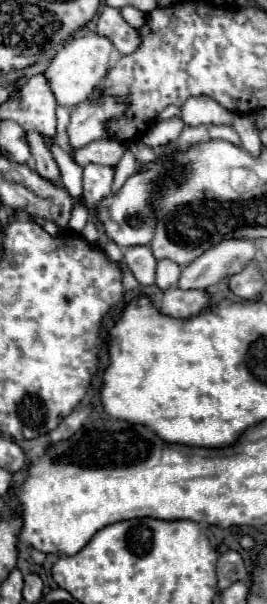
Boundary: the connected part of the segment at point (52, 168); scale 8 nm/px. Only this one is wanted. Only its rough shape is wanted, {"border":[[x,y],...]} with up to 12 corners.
{"border":[[28,133],[34,169],[40,177],[60,183],[60,169],[40,133]]}

